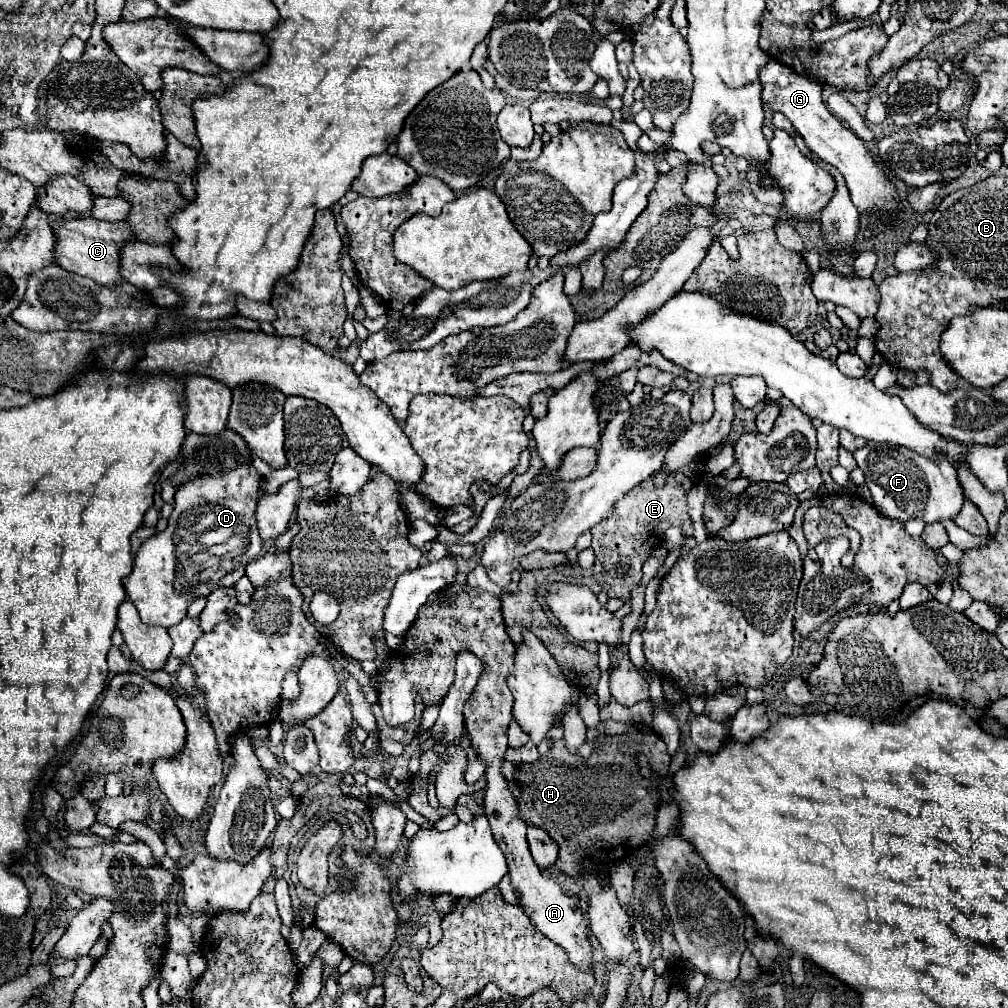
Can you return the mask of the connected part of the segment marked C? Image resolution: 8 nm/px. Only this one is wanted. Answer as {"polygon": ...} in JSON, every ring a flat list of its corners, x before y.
{"polygon":[[92,216,88,218,76,218,76,220,58,220,50,218,50,226,56,234,56,246,54,246,54,262,74,274,92,278,94,282,102,286,114,286,120,282,120,248,132,240,132,228,124,222,112,224,112,222,102,222]]}

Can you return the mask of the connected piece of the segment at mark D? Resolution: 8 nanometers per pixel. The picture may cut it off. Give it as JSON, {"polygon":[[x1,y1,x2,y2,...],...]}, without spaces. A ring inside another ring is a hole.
{"polygon":[[240,464,224,474,202,474,178,486,178,492,200,492,202,500,194,494,178,494,168,528,142,542,132,572,122,578,126,596,138,608,140,620,152,626,176,626,192,600,208,596,218,586,234,586,244,576,244,566,262,552,254,518,262,494,260,484,262,476,250,464],[170,526,176,526,176,542,172,542]]}

